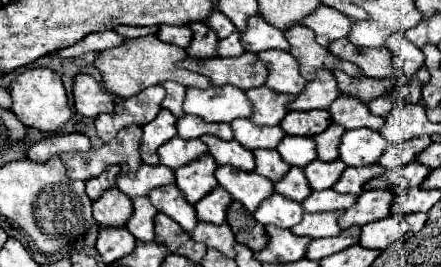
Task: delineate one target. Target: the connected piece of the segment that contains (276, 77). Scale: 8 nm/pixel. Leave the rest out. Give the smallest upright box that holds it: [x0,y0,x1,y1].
[258,50,306,96]

